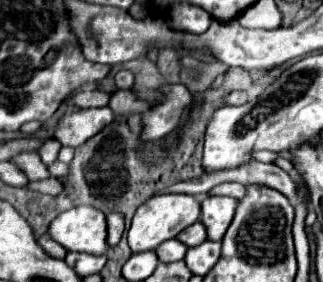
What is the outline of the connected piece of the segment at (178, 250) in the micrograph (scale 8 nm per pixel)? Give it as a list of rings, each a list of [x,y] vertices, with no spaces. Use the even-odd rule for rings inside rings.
[[[165,240],[161,244],[159,250],[155,250],[157,258],[161,262],[177,262],[177,260],[183,260],[185,258],[185,252],[187,252],[187,246],[183,246],[179,240]]]

